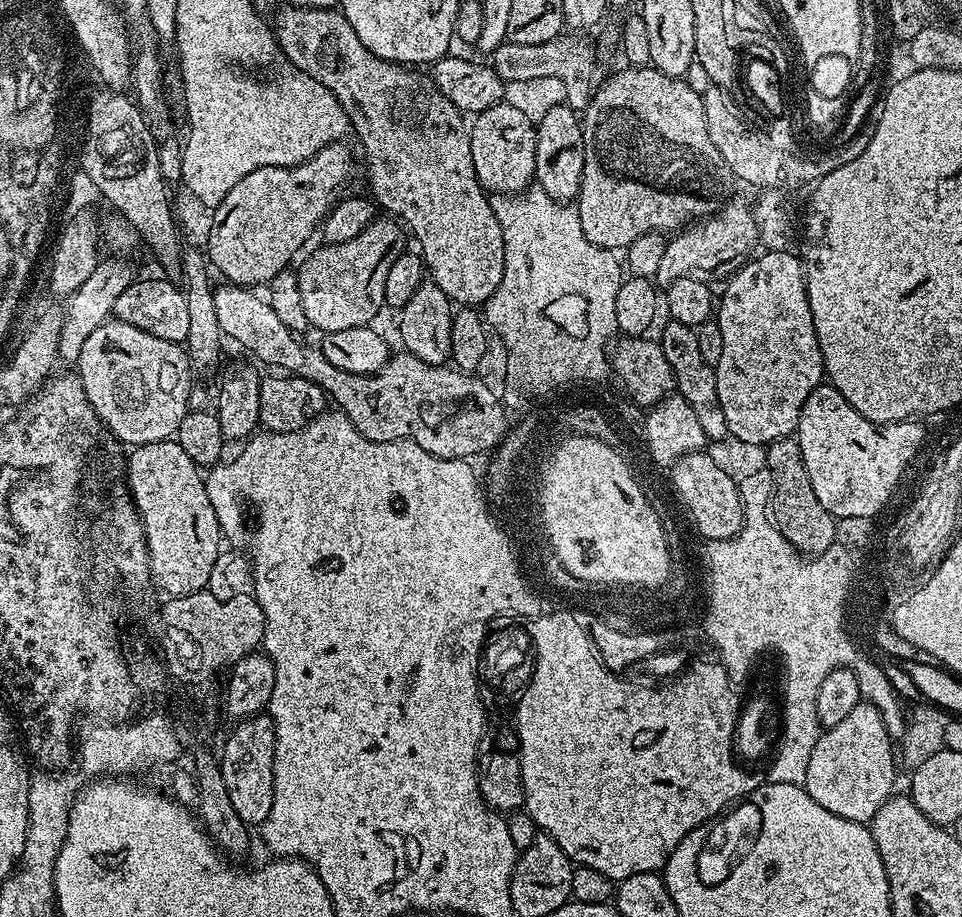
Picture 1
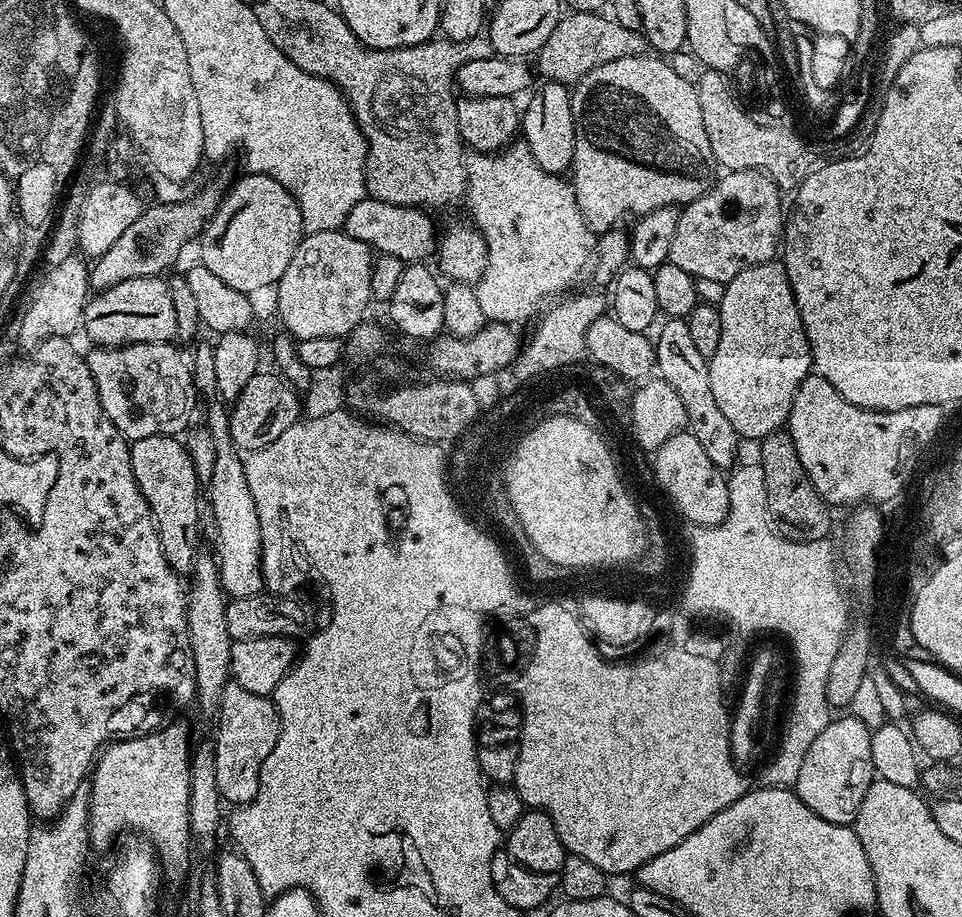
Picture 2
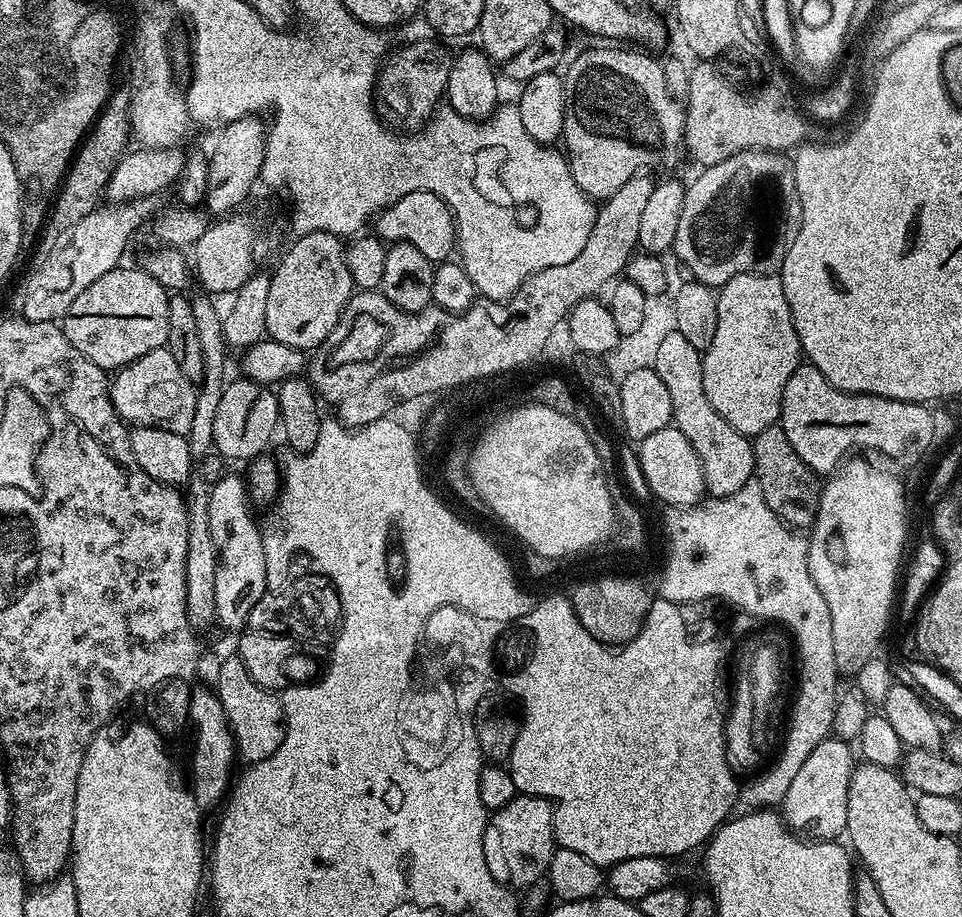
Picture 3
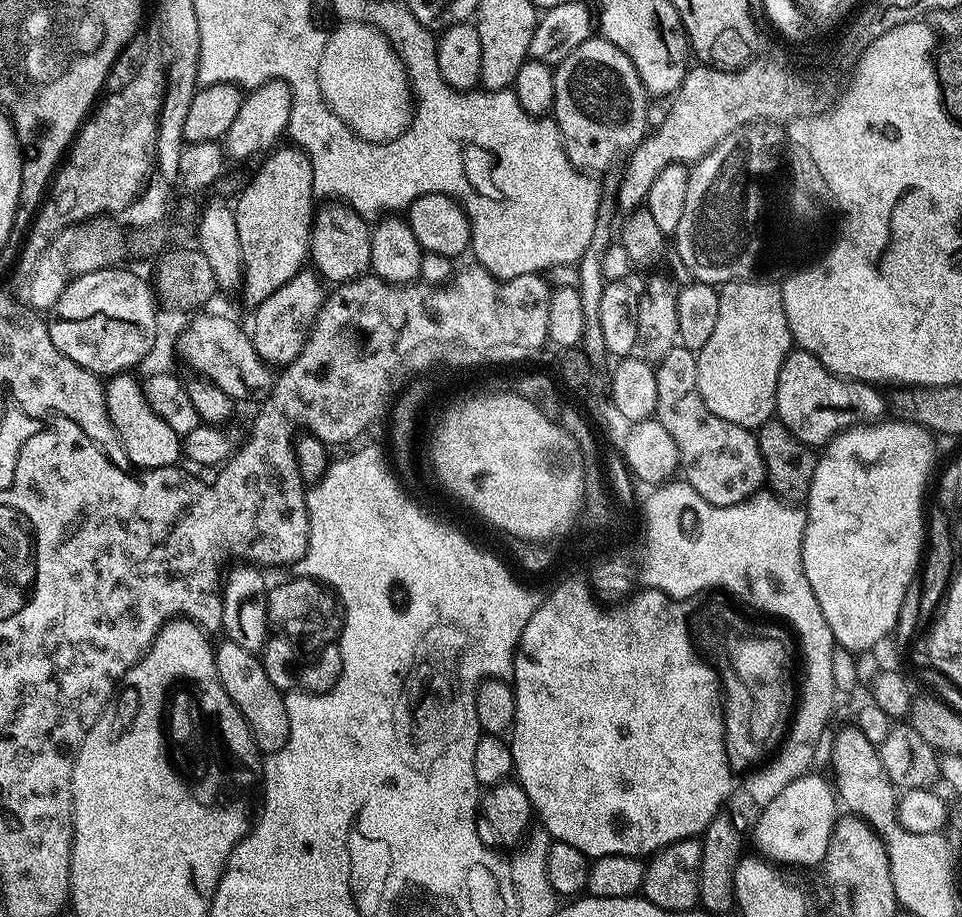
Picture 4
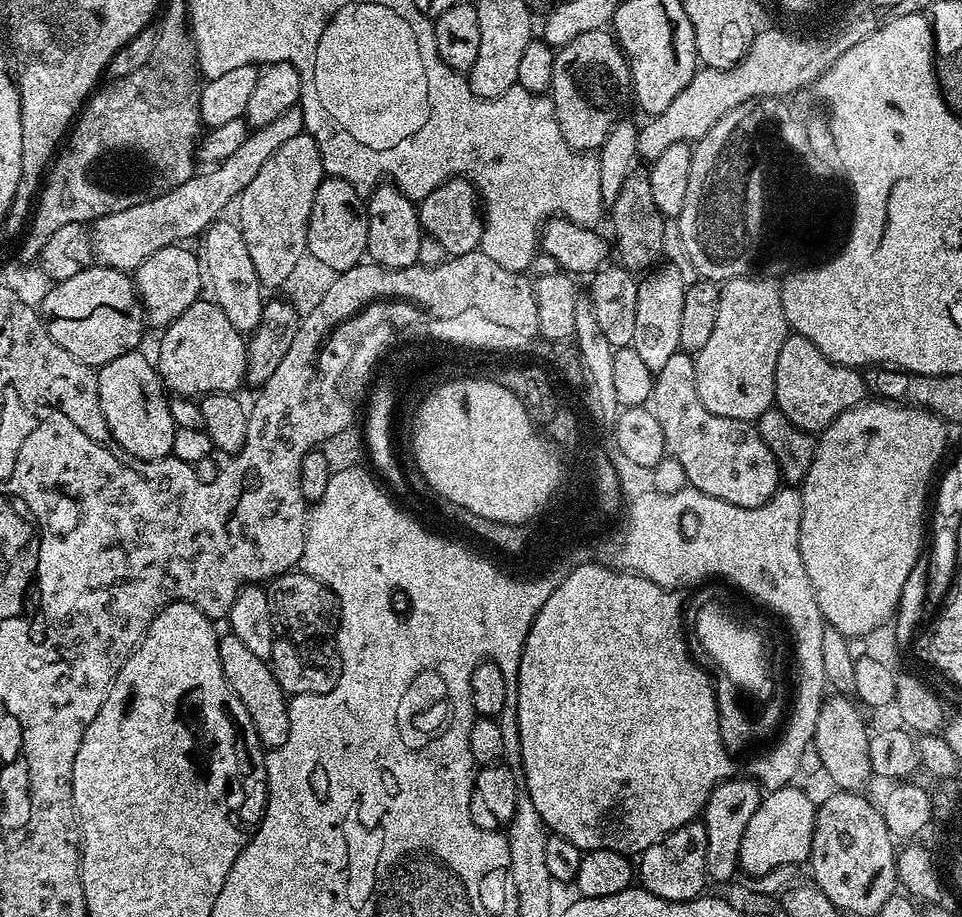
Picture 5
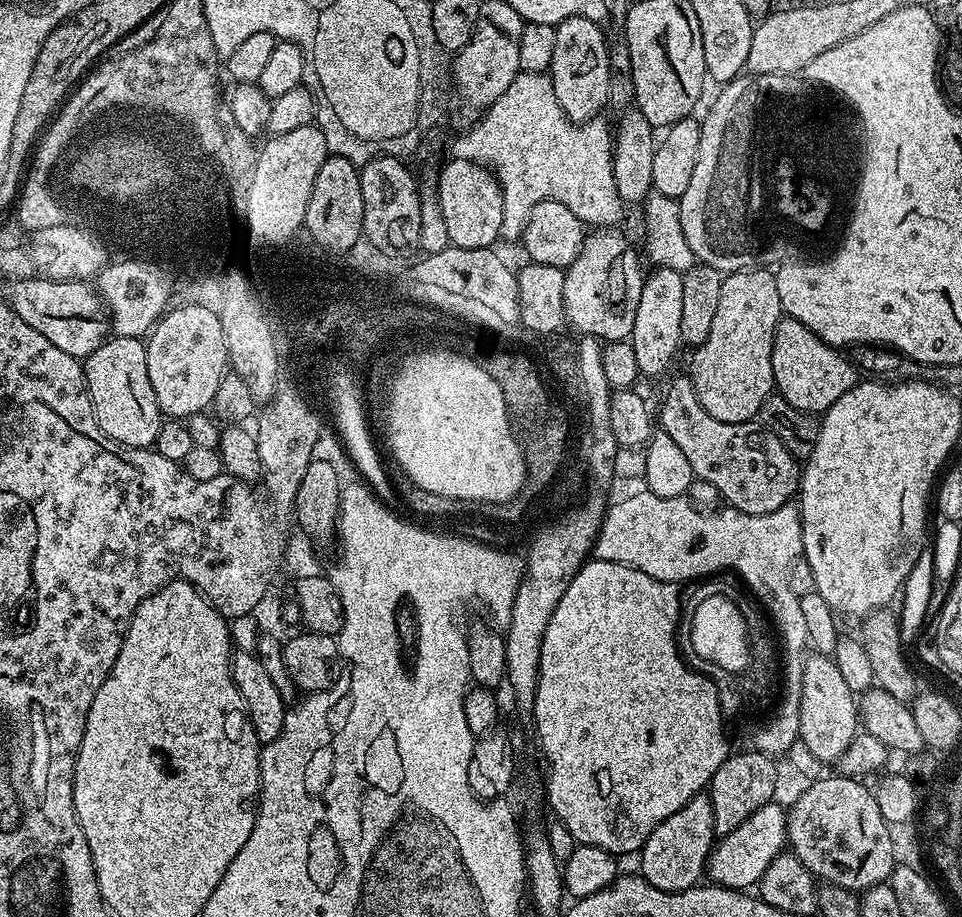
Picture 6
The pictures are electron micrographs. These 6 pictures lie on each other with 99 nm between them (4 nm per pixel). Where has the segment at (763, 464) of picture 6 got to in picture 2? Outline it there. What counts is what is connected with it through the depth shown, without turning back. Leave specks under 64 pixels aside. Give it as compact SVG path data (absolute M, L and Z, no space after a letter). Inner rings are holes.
M665 319L665 324L659 325L660 333L654 336L656 350L655 371L659 379L664 380L682 398L682 406L686 406L688 419L687 431L698 438L703 452L709 456L710 462L721 470L728 470L737 463L736 451L742 445L741 437L736 435L734 426L722 415L718 401L710 390L710 370L708 369L709 357L698 354L694 341L690 335L690 326L687 319Z

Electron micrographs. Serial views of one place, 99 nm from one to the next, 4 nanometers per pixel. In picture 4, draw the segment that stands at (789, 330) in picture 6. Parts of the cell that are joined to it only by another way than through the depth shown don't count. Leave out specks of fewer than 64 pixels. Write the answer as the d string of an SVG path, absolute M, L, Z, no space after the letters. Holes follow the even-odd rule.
M803 350L789 352L782 370L778 370L778 394L776 416L798 438L813 450L823 449L833 436L848 428L862 424L875 424L886 416L886 396L879 387L864 384L861 380L848 380L835 376L822 366L814 354ZM885 412L885 413L884 413Z

